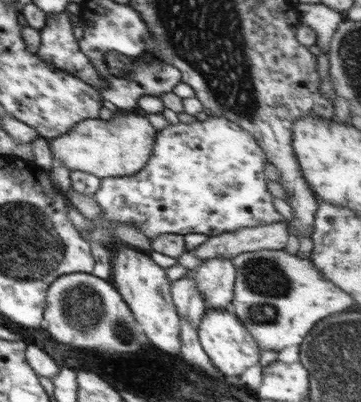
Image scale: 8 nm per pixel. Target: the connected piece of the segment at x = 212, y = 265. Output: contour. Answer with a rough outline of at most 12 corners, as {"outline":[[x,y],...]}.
{"outline":[[211,258],[188,269],[206,308],[231,308],[236,267]]}

